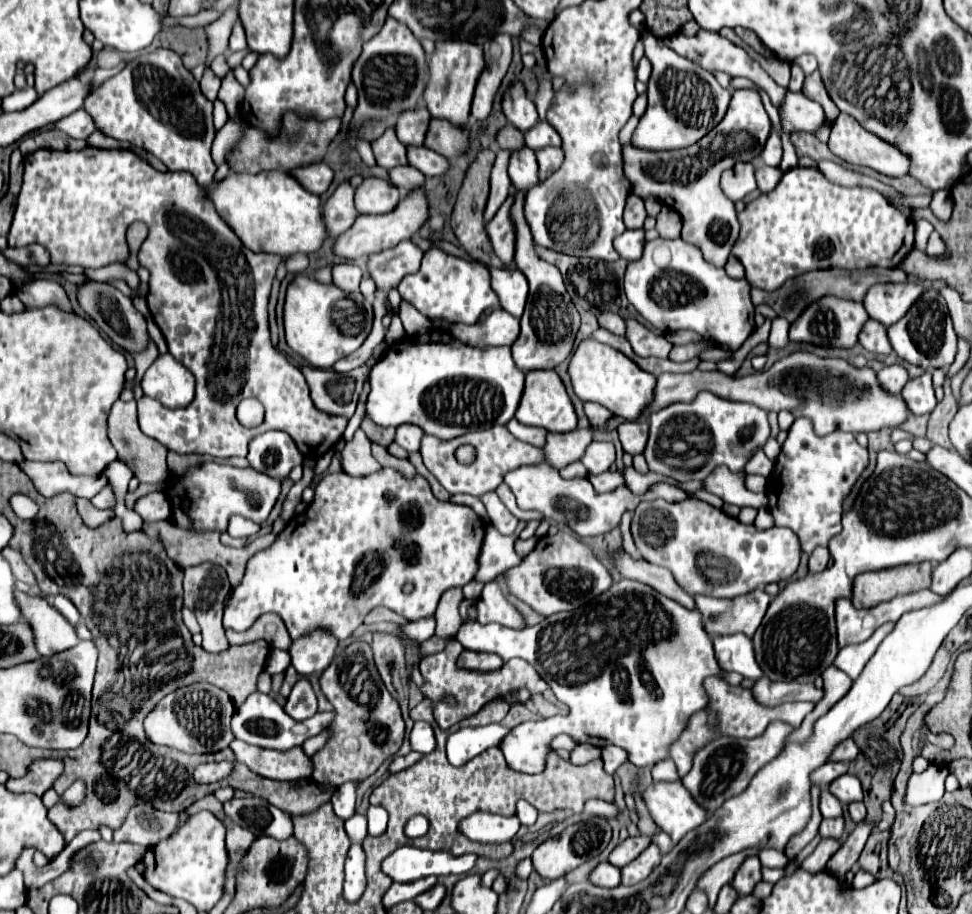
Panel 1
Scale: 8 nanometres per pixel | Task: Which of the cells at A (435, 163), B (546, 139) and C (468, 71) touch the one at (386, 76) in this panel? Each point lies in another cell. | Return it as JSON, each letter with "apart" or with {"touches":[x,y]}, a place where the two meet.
{"A":"apart","B":"apart","C":{"touches":[427,81]}}

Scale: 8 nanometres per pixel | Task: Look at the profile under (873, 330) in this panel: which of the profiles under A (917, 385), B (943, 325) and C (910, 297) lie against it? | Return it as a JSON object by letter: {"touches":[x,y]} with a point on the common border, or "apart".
{"A":"apart","B":{"touches":[889,340]},"C":{"touches":[878,321]}}

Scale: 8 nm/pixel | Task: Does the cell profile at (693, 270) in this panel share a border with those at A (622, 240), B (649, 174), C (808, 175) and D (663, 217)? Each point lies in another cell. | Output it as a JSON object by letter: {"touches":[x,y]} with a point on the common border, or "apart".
{"A":{"touches":[641,253]},"B":{"touches":[701,253]},"C":{"touches":[748,282]},"D":{"touches":[669,238]}}

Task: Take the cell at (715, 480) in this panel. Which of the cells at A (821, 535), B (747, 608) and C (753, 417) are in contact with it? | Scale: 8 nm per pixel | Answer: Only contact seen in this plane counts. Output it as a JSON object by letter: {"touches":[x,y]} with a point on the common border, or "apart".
{"A":{"touches":[766,499]},"B":"apart","C":{"touches":[725,466]}}

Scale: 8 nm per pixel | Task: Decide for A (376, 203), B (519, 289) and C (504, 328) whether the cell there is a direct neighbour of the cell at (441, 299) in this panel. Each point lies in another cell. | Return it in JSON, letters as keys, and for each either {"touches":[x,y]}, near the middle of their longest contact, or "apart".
{"A":"apart","B":{"touches":[491,286]},"C":{"touches":[465,323]}}

